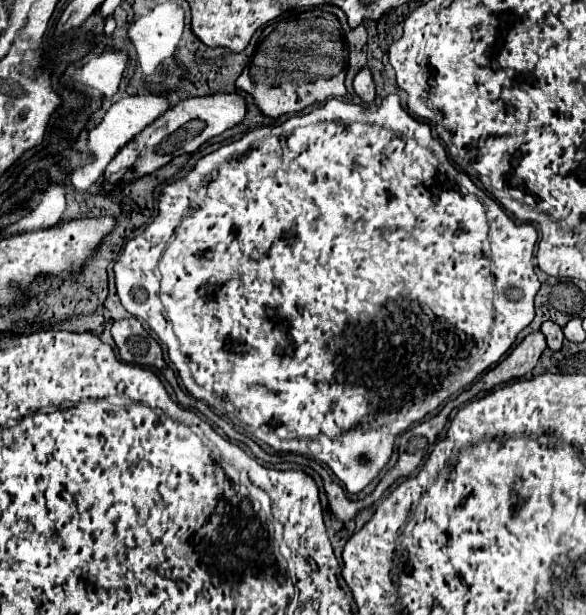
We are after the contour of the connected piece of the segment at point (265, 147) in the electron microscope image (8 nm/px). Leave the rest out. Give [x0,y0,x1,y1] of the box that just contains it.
[114,95,540,495]

